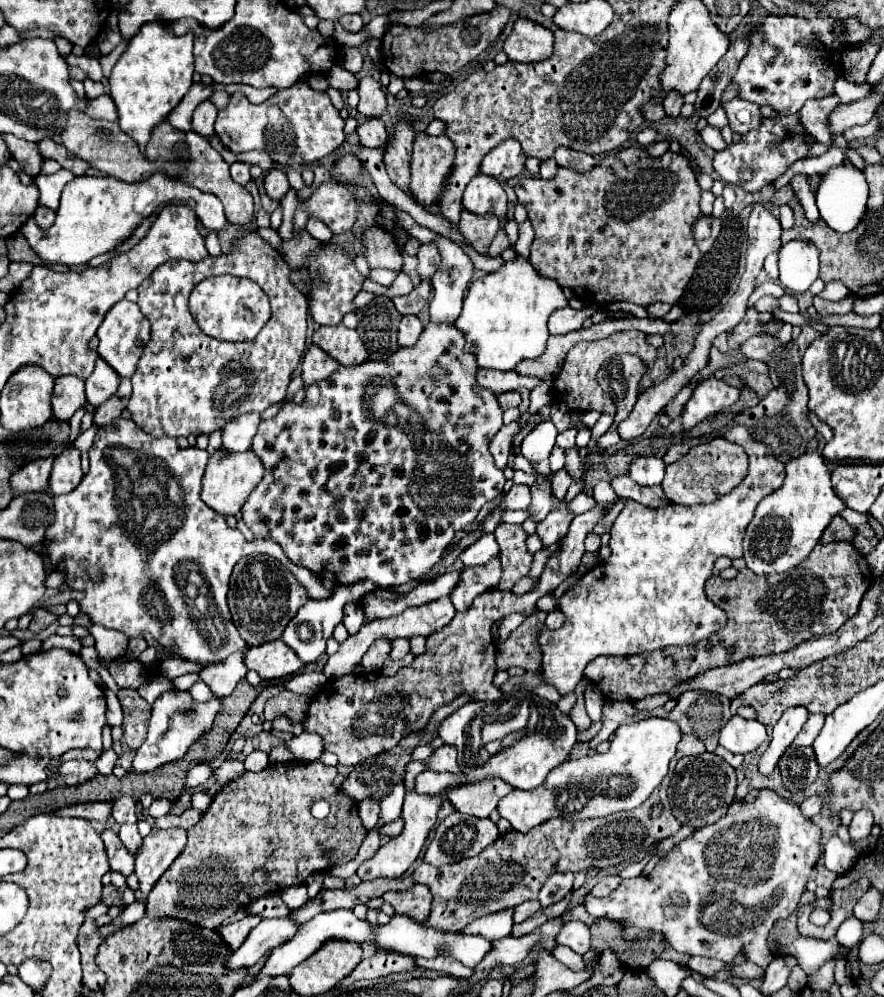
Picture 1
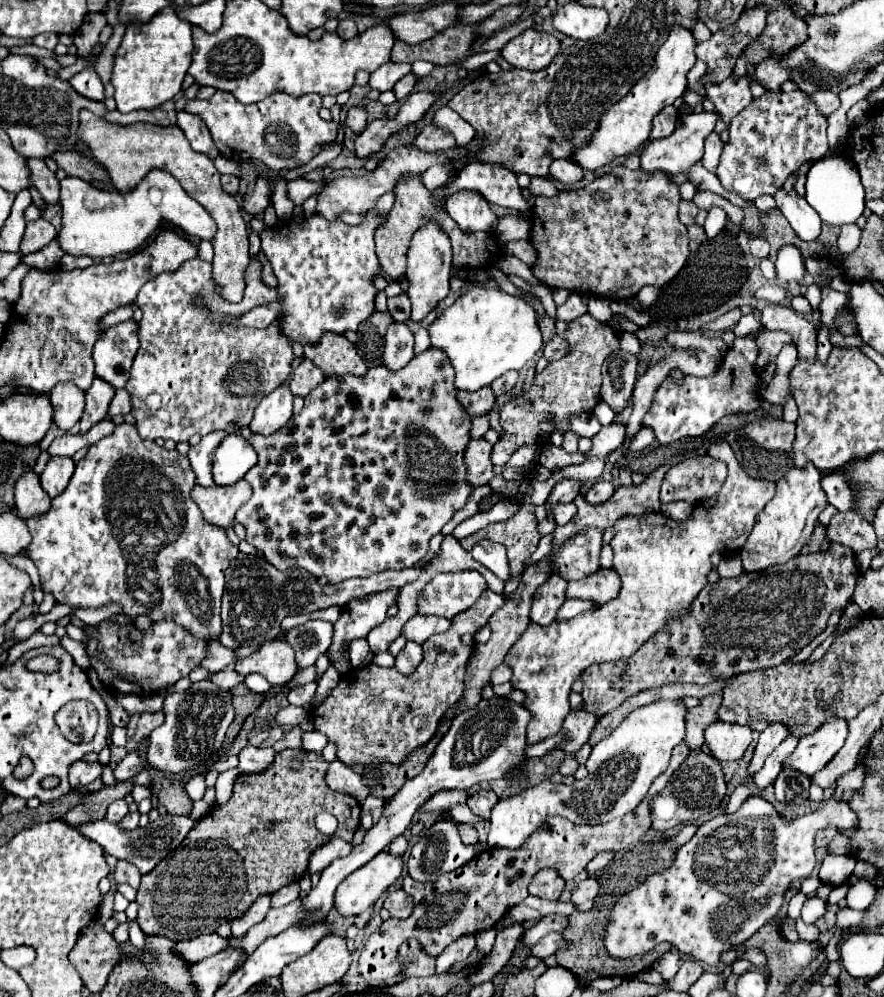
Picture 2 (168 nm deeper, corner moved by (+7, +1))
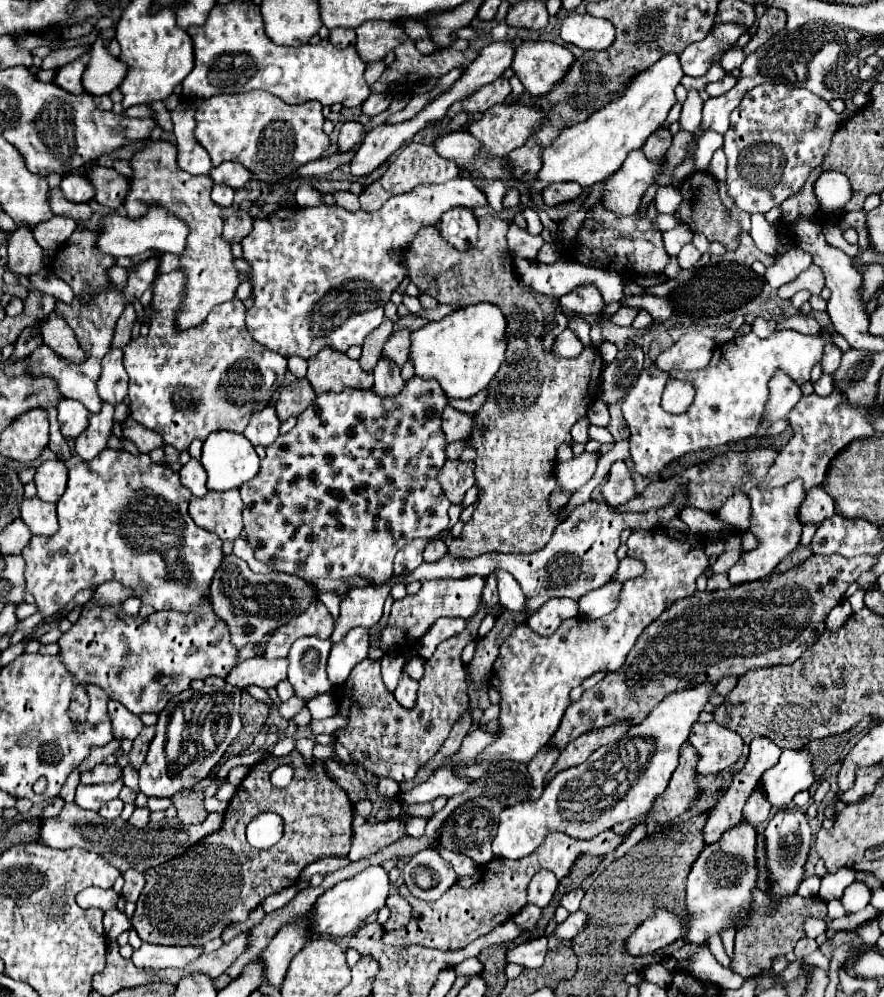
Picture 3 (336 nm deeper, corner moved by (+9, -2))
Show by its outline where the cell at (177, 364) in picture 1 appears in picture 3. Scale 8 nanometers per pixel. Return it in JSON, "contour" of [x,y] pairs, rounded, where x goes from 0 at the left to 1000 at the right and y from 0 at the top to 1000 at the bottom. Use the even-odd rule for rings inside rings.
{"contour":[[[193,272],[175,282],[173,324],[164,338],[155,338],[139,348],[139,366],[146,374],[146,410],[148,418],[171,432],[184,436],[189,446],[202,452],[214,450],[218,440],[232,442],[239,432],[257,430],[275,434],[286,414],[295,412],[307,400],[307,396],[320,386],[325,374],[325,360],[311,356],[302,348],[293,346],[277,328],[277,308],[270,300],[255,306],[241,308],[234,320],[212,332],[198,330],[198,312],[209,298],[209,276],[205,272]]]}

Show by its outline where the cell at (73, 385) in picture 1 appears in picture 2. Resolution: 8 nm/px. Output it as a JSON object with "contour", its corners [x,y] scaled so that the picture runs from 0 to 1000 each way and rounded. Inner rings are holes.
{"contour":[[[64,385],[55,393],[55,399],[60,407],[60,423],[76,433],[94,415],[96,409],[94,391],[85,389],[85,385]]]}

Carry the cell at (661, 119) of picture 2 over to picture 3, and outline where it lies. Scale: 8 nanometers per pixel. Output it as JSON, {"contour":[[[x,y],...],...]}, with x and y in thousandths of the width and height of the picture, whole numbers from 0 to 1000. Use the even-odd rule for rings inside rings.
{"contour":[[[743,129],[743,131],[732,139],[732,143],[727,145],[730,157],[732,157],[732,159],[739,159],[739,161],[748,159],[748,157],[752,155],[752,151],[757,149],[759,139],[761,139],[761,137],[759,137],[757,129]]]}

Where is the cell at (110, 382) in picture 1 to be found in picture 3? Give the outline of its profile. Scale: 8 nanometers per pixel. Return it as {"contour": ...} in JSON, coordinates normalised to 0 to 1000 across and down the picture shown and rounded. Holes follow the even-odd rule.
{"contour":[[[117,404],[114,412],[103,416],[101,428],[85,442],[85,452],[94,462],[107,460],[121,448],[121,442],[128,436],[128,424],[128,406]]]}

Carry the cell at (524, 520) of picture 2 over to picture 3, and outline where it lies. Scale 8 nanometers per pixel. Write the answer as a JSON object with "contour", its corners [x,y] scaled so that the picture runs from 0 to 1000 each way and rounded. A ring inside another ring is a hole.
{"contour":[[[551,220],[551,222],[546,222],[546,228],[549,228],[549,224],[551,224],[553,228],[555,228],[555,226],[562,226],[562,246],[551,242],[551,240],[558,240],[558,238],[553,238],[553,236],[558,236],[558,234],[549,230],[549,238],[544,238],[544,242],[542,242],[535,250],[531,250],[531,252],[517,252],[517,250],[512,250],[512,248],[499,238],[499,234],[494,232],[494,228],[479,228],[479,230],[472,234],[472,238],[469,238],[467,246],[463,248],[463,252],[458,254],[458,268],[460,268],[463,280],[474,288],[476,294],[483,294],[483,296],[492,298],[492,300],[494,300],[497,304],[501,304],[501,306],[510,306],[512,310],[524,310],[524,308],[528,308],[528,306],[540,306],[540,304],[546,304],[546,302],[549,302],[549,304],[558,304],[558,306],[562,306],[562,308],[567,308],[567,306],[578,306],[578,308],[574,308],[574,316],[571,316],[571,320],[574,320],[571,340],[576,340],[576,352],[571,354],[571,364],[567,364],[567,372],[562,372],[562,376],[558,378],[558,384],[553,384],[553,388],[551,388],[551,402],[549,402],[549,406],[535,416],[535,432],[531,434],[531,444],[528,444],[531,448],[535,448],[535,450],[540,452],[540,458],[537,458],[537,488],[542,490],[542,498],[540,498],[542,503],[540,503],[540,509],[537,509],[537,513],[535,513],[533,523],[526,525],[526,529],[524,529],[524,533],[521,533],[521,539],[517,539],[517,541],[508,547],[508,557],[512,557],[512,559],[540,559],[540,557],[546,557],[546,555],[553,555],[553,553],[564,553],[564,555],[603,555],[603,553],[610,553],[610,551],[614,551],[614,549],[619,547],[619,543],[623,541],[628,529],[632,527],[635,515],[639,513],[639,509],[635,509],[635,511],[623,511],[623,509],[621,509],[621,494],[628,490],[628,476],[626,476],[628,454],[630,454],[630,448],[632,448],[632,446],[646,444],[646,428],[648,428],[648,424],[650,424],[653,420],[657,420],[657,418],[664,414],[666,404],[671,404],[671,402],[678,398],[678,380],[680,380],[680,356],[678,356],[675,350],[662,347],[656,357],[652,360],[639,360],[639,358],[635,360],[635,358],[623,356],[623,354],[619,354],[619,352],[614,350],[617,320],[614,320],[612,308],[610,308],[610,304],[605,302],[605,298],[601,296],[601,292],[598,292],[596,288],[587,288],[589,282],[585,282],[585,276],[583,276],[583,270],[580,270],[580,260],[578,260],[578,254],[576,254],[576,250],[574,250],[574,238],[571,238],[571,236],[574,236],[574,224],[567,222],[567,220],[562,220],[562,222]]]}

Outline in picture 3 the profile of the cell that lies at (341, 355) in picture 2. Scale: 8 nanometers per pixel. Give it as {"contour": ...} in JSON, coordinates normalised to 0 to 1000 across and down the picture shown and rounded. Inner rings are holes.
{"contour":[[[368,348],[354,360],[350,360],[347,382],[354,392],[361,394],[386,394],[393,388],[399,390],[420,390],[422,376],[413,374],[406,368],[406,362],[395,360],[390,354],[381,354]]]}

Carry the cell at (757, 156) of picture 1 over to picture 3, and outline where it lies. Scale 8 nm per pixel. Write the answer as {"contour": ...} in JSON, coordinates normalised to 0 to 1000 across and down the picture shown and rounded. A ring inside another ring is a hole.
{"contour":[[[883,83],[856,85],[847,95],[843,95],[836,107],[827,113],[827,125],[820,133],[820,157],[822,157],[822,192],[831,206],[845,214],[868,214],[881,208],[888,200],[904,194],[915,178],[915,174],[926,168],[938,151],[945,131],[951,127],[954,117],[947,115],[938,103],[913,89],[888,87]]]}

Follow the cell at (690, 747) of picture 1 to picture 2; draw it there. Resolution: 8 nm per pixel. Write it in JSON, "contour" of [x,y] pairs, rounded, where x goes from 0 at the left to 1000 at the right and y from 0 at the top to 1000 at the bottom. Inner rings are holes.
{"contour":[[[775,744],[764,748],[755,774],[741,780],[732,798],[723,804],[723,808],[716,814],[707,816],[705,820],[696,820],[680,828],[669,828],[646,826],[635,818],[626,818],[619,820],[585,853],[551,851],[549,855],[537,859],[537,863],[524,867],[524,871],[506,875],[506,879],[497,879],[492,885],[474,887],[472,883],[465,883],[465,879],[458,879],[456,893],[460,893],[469,901],[469,913],[465,917],[465,923],[460,921],[433,925],[433,929],[417,939],[413,951],[408,953],[406,975],[413,977],[413,981],[422,983],[436,983],[454,977],[456,967],[451,967],[451,949],[456,947],[456,943],[463,941],[474,943],[479,947],[479,953],[485,959],[494,961],[519,939],[558,931],[564,925],[564,921],[569,921],[583,907],[596,901],[596,889],[610,873],[628,871],[639,883],[648,883],[657,873],[662,873],[664,865],[671,863],[675,857],[680,855],[700,857],[718,849],[723,841],[730,839],[732,832],[736,832],[736,798],[743,798],[748,794],[748,790],[755,786],[764,770],[773,762],[777,762],[779,754],[782,752],[777,750]]]}

